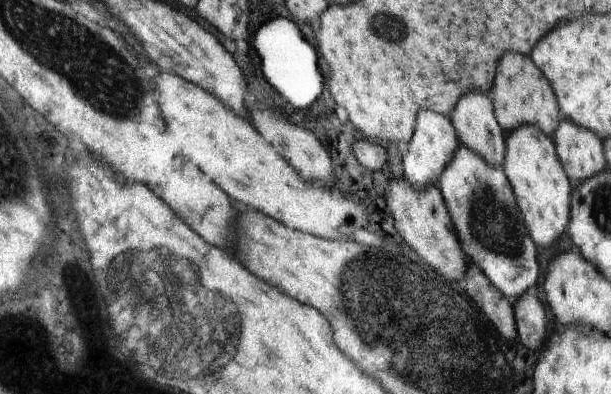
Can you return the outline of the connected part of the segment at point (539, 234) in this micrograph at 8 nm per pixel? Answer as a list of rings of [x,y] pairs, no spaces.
[[[525,124],[505,135],[506,155],[502,168],[515,190],[525,225],[538,247],[549,247],[569,223],[569,178],[558,158],[554,141],[538,127]]]

